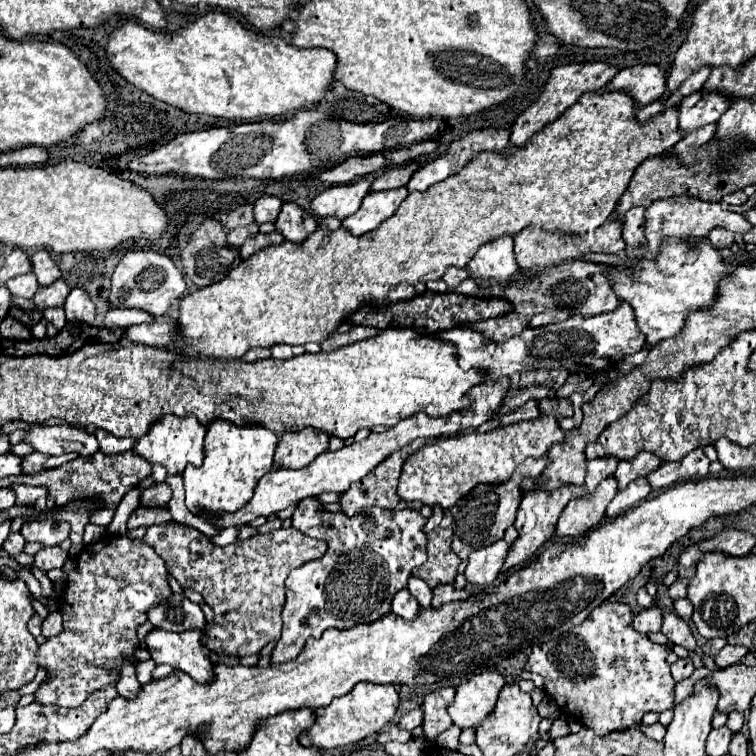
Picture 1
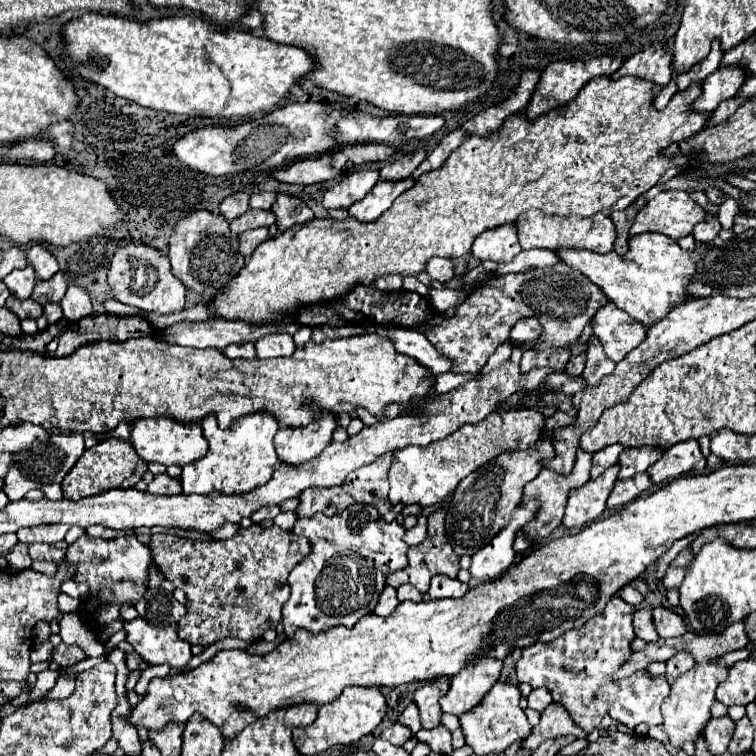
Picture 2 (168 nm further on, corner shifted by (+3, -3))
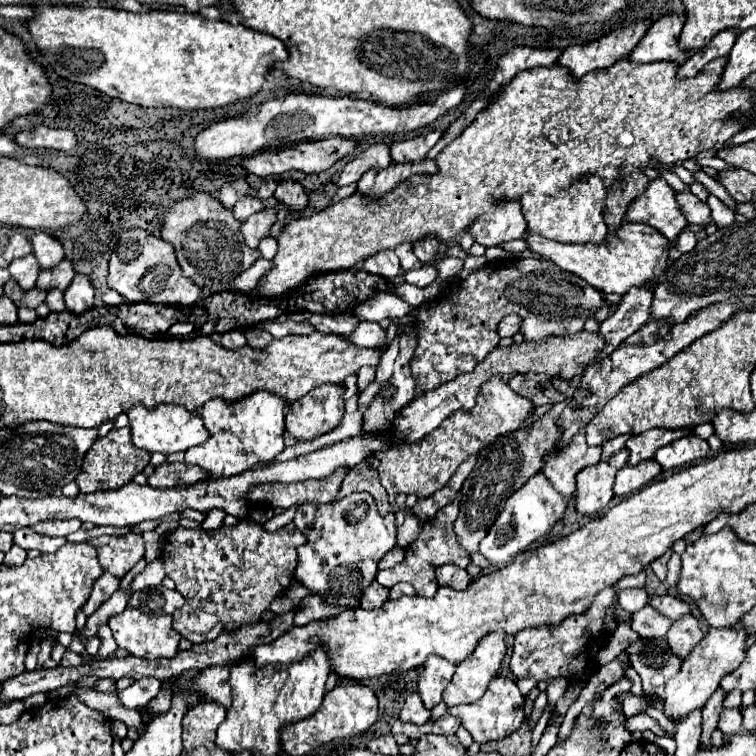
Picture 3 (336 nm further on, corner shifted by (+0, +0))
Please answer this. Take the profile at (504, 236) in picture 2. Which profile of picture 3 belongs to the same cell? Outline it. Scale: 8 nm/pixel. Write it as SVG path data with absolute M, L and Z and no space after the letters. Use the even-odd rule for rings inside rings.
M503 202L495 212L479 216L469 226L469 234L477 244L489 248L521 238L525 234L525 228L527 222L521 214L519 202L507 202L507 204Z

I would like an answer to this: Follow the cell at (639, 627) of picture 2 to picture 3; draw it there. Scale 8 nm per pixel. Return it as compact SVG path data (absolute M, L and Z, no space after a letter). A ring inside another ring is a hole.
M647 604L633 614L631 626L643 638L665 638L671 628L671 620L667 620L665 616L661 616L659 612L655 612L655 608Z

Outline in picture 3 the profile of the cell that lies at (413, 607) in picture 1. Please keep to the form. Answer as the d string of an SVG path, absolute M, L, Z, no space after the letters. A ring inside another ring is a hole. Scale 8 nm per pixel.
M375 582L375 584L371 584L367 588L367 592L363 592L361 606L367 608L367 610L375 610L375 608L381 608L387 600L389 600L389 588L385 588L379 582Z

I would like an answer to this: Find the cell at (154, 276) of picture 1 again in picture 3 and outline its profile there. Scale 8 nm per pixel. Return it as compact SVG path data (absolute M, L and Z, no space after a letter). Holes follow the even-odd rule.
M139 228L121 232L119 244L111 254L107 284L131 304L151 302L151 304L189 306L201 298L201 290L181 274L181 268L175 260L175 252L171 244Z

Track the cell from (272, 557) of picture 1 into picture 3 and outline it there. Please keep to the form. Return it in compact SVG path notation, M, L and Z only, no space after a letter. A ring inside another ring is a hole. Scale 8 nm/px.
M251 518L239 520L235 526L223 526L209 532L177 528L165 538L161 554L167 576L175 582L175 588L185 598L185 606L173 612L173 628L189 642L201 644L215 640L229 622L255 624L255 620L261 620L261 614L269 610L271 602L291 584L297 564L297 546L301 544L305 544L305 536L295 528L293 522L275 532L267 532Z

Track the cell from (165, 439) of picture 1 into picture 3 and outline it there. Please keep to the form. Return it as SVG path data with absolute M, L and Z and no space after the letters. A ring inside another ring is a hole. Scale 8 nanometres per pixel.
M137 404L127 412L127 416L129 416L133 444L151 454L161 452L161 454L169 456L173 452L185 452L193 446L207 442L207 436L209 436L207 428L203 426L203 420L197 412L187 412L185 408L175 406L175 404L159 404L153 410L147 410L145 406Z

